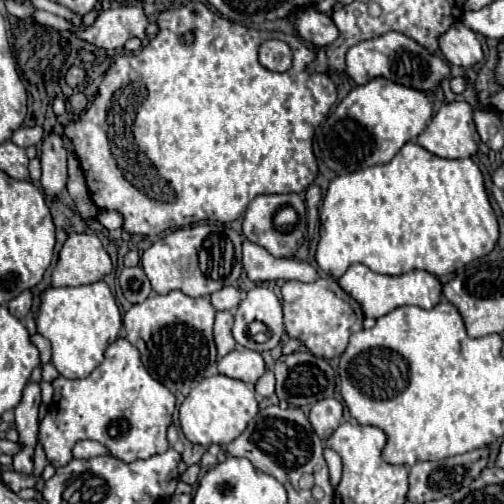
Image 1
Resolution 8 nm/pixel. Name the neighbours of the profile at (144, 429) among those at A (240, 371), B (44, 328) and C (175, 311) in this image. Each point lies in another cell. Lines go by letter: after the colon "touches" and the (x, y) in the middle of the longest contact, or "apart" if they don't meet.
A: apart
B: touches (95, 367)
C: touches (145, 367)

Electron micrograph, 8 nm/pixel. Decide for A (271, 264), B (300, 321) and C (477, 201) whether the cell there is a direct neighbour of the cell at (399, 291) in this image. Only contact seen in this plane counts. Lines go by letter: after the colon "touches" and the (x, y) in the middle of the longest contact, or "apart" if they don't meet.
A: apart
B: touches (352, 297)
C: touches (389, 275)

